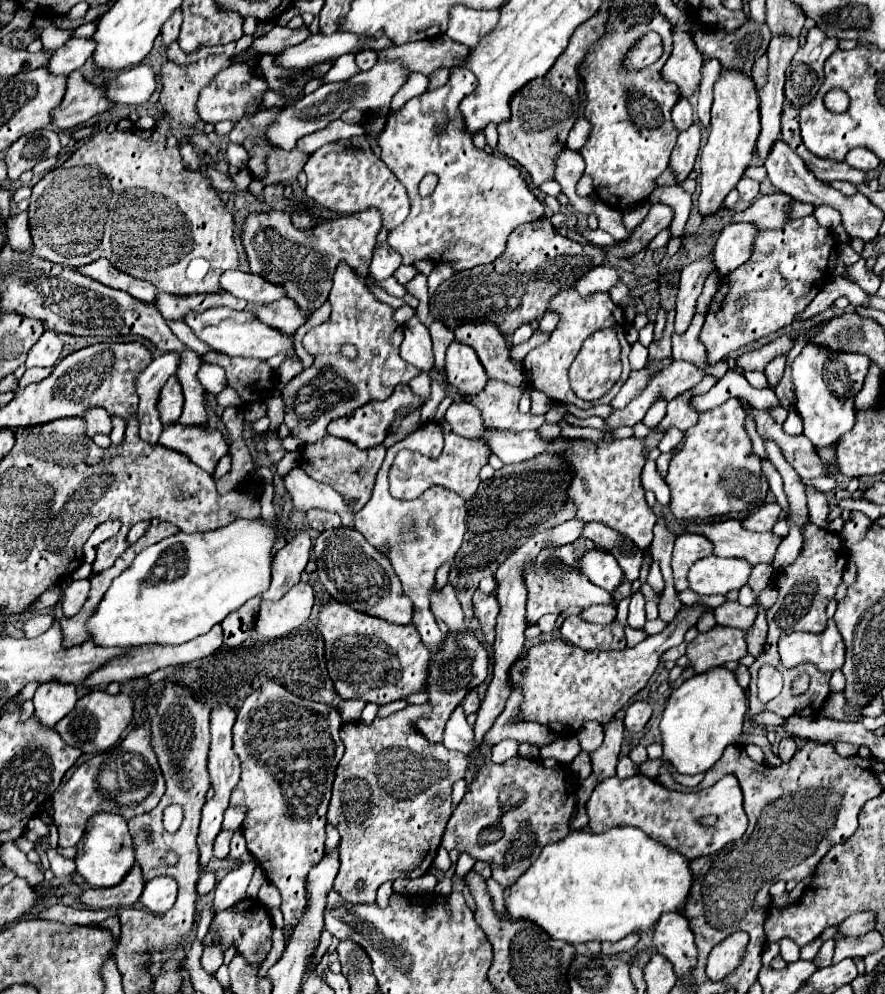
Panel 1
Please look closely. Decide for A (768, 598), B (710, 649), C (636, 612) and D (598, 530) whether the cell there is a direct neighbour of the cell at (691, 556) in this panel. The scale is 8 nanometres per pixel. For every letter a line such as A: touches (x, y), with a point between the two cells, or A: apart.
A: apart
B: apart
C: apart
D: apart

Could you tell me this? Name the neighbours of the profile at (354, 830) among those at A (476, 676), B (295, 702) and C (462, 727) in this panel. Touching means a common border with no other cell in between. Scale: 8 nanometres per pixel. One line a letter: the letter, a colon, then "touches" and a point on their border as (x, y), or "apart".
A: touches (421, 733)
B: touches (334, 772)
C: touches (454, 750)

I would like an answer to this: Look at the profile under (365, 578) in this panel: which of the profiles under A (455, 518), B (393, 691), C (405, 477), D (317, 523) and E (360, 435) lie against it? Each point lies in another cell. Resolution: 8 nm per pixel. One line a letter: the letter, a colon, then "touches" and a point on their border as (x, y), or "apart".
A: touches (401, 586)
B: touches (368, 613)
C: apart
D: touches (330, 529)
E: apart

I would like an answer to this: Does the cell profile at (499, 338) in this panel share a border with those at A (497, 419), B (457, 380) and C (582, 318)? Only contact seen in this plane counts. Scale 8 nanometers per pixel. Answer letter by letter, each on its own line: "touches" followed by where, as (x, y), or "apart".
A: touches (507, 383)
B: touches (476, 355)
C: touches (525, 376)

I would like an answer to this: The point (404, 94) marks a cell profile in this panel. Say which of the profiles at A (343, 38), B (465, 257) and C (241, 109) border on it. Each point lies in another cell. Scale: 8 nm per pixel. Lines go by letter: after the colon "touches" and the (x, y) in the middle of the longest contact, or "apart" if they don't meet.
A: apart
B: touches (408, 100)
C: apart

